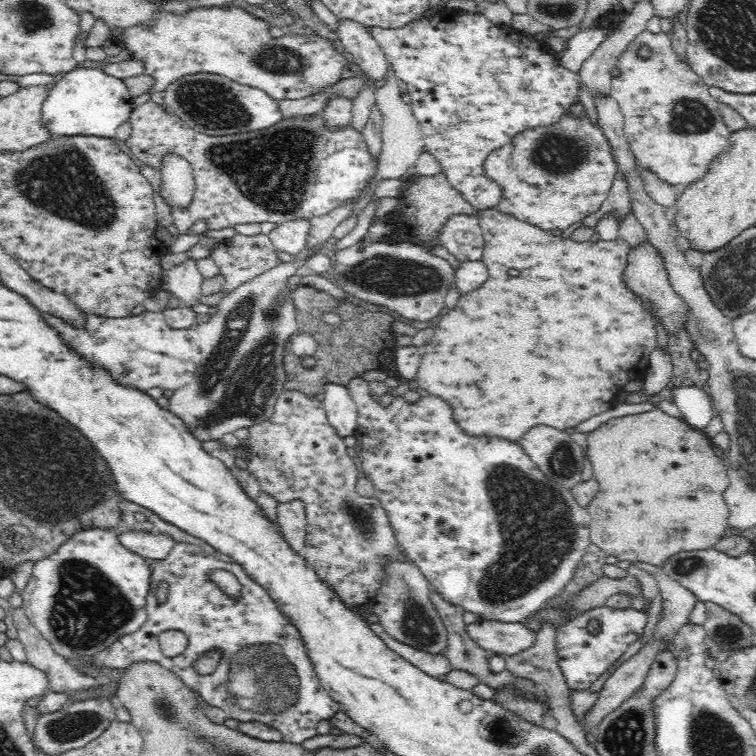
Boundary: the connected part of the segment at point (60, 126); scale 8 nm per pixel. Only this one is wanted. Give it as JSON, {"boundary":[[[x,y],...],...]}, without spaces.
{"boundary":[[[78,67],[58,75],[58,80],[46,87],[46,98],[40,104],[42,127],[52,136],[86,134],[119,138],[119,129],[128,124],[130,95],[126,84],[100,69]]]}

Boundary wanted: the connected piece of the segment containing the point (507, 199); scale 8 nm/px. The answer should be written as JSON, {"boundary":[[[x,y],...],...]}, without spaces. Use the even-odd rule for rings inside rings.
{"boundary":[[[569,111],[557,124],[525,130],[512,142],[494,148],[484,160],[484,170],[486,176],[501,186],[501,201],[495,205],[498,210],[550,231],[580,226],[587,215],[599,209],[611,190],[610,182],[617,177],[616,163],[604,133],[588,117],[580,118]]]}

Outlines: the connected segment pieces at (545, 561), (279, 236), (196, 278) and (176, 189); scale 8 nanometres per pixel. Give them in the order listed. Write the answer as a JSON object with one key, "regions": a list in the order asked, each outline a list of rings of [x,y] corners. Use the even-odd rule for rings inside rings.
{"regions":[[[[352,378],[346,384],[346,389],[348,389],[352,403],[358,409],[356,412],[358,424],[354,430],[354,436],[357,437],[360,453],[386,454],[384,460],[362,460],[362,470],[364,470],[366,478],[374,484],[380,504],[386,508],[388,521],[392,524],[392,531],[394,531],[394,537],[398,540],[400,548],[406,557],[420,569],[431,590],[438,593],[438,596],[442,597],[444,601],[454,606],[460,606],[465,612],[478,614],[481,619],[521,622],[541,611],[555,597],[562,596],[573,581],[577,569],[583,564],[588,566],[585,562],[589,553],[587,548],[591,544],[590,535],[588,535],[586,528],[588,520],[590,520],[588,511],[574,501],[572,493],[566,487],[558,484],[555,479],[549,479],[538,467],[534,466],[526,452],[522,451],[522,447],[518,447],[518,443],[500,437],[469,435],[452,419],[450,405],[434,395],[416,395],[413,402],[406,401],[404,397],[394,396],[390,400],[390,404],[384,406],[377,401],[374,394],[371,394],[369,384],[364,383],[361,378]]],[[[294,218],[294,220],[284,220],[284,222],[276,222],[277,228],[266,235],[275,248],[279,251],[289,254],[296,254],[308,238],[310,222],[304,218]]],[[[187,258],[181,265],[162,269],[162,280],[158,280],[158,288],[166,289],[182,304],[194,306],[202,297],[202,286],[205,277],[196,269],[196,258]]],[[[169,154],[163,158],[159,169],[162,172],[160,197],[175,206],[186,206],[194,192],[190,163],[178,155]]]]}

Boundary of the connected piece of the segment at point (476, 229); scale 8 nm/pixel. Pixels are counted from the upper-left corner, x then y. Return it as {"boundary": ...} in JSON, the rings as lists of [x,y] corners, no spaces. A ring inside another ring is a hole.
{"boundary":[[[446,214],[446,220],[436,228],[434,239],[458,260],[481,260],[482,229],[470,214]]]}

